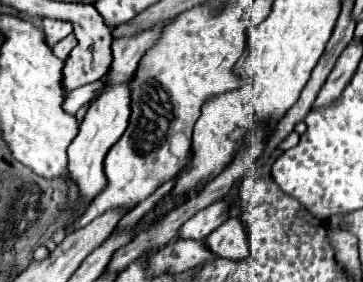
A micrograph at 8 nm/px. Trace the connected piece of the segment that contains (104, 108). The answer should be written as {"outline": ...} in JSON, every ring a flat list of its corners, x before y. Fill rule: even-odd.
{"outline":[[130,80,122,82,122,84,114,84,110,88,106,88,96,100,94,104,90,104,82,124,80,124,80,132,78,136,72,140,72,144,68,146,68,170,76,182,76,186,80,188,80,202,78,202,78,214,74,220,78,220,88,202,106,186,106,176,104,176,104,156,108,154,110,146,116,144,116,140,124,134,124,130,128,128,128,118,130,118]]}

